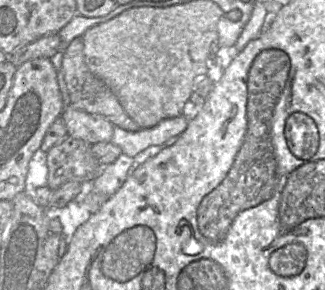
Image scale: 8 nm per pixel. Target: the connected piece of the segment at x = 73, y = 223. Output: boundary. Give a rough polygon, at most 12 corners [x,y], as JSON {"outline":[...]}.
{"outline":[[93,181],[56,211],[62,232],[73,236],[78,227],[101,207],[89,206]]}

